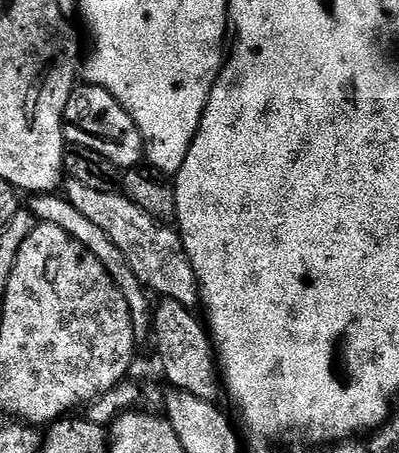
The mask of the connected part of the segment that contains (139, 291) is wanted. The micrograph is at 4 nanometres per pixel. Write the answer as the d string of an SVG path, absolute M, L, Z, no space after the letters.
M60 193L35 194L28 201L27 209L37 217L38 222L55 224L59 228L63 228L63 232L67 232L72 238L79 240L79 244L86 246L91 252L91 256L95 256L95 260L99 260L99 264L103 264L103 268L111 276L115 288L119 288L119 292L123 292L123 300L127 300L127 308L131 312L131 324L135 336L138 340L145 340L145 337L150 337L154 312L151 302L149 306L150 291L146 290L144 284L139 280L139 276L135 276L131 264L127 264L127 259L123 257L122 250L112 242L111 236L107 236L107 232L101 231L94 222L87 220L87 216L82 216L75 209L75 204L68 202Z

